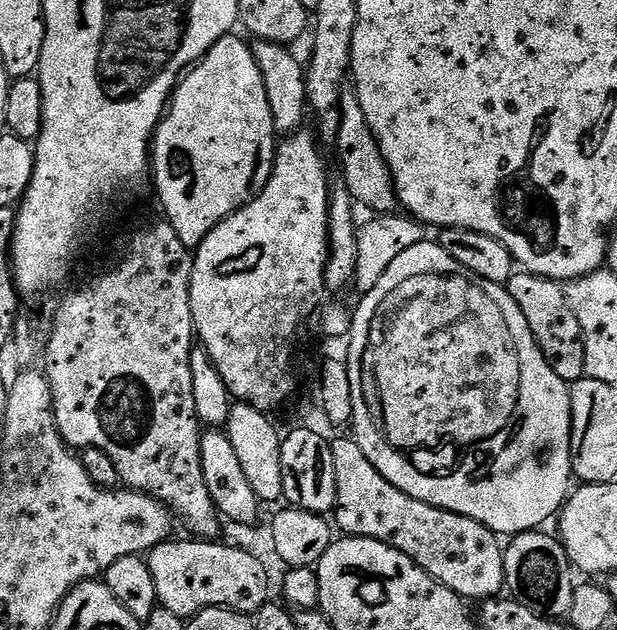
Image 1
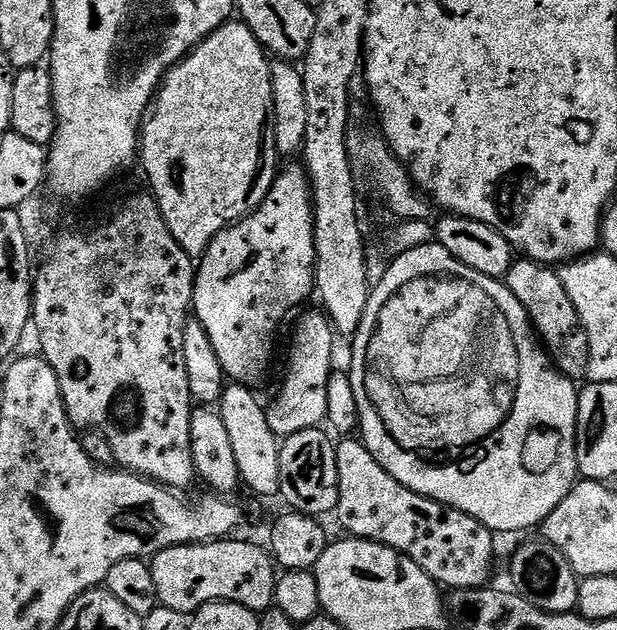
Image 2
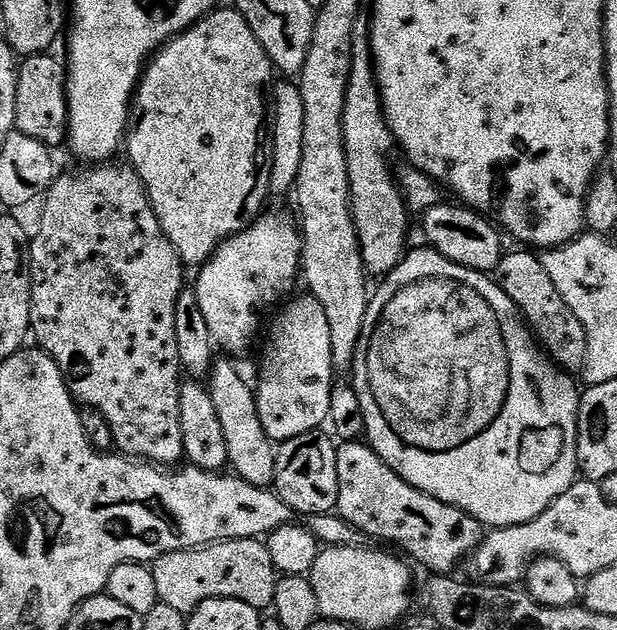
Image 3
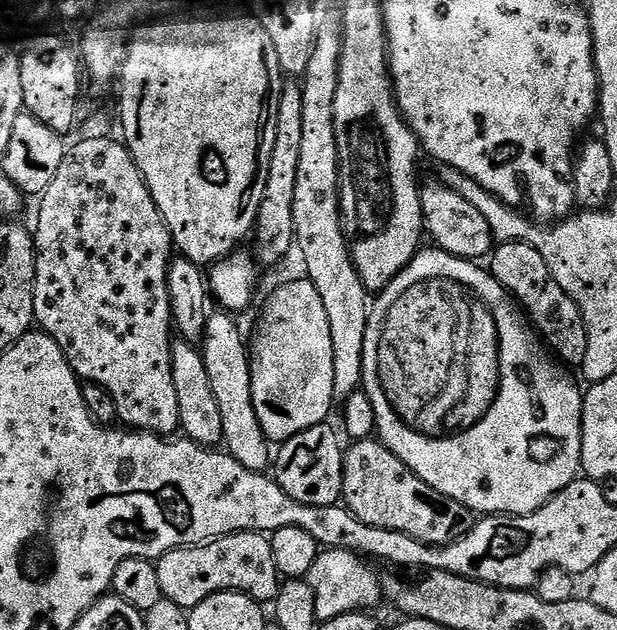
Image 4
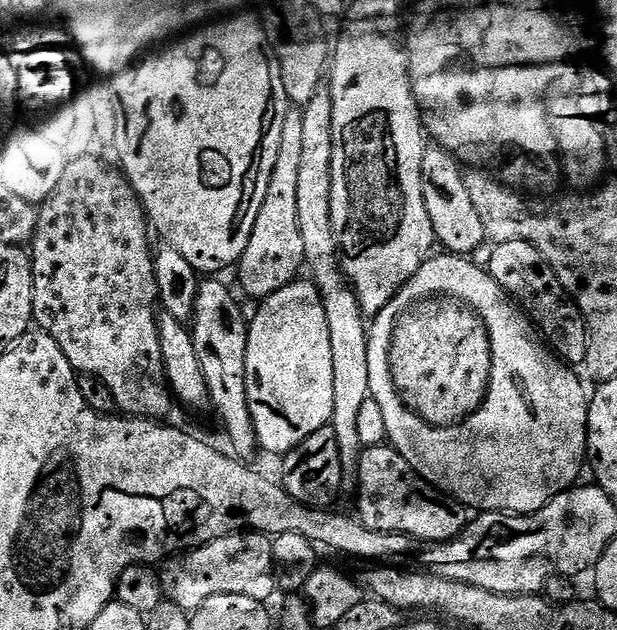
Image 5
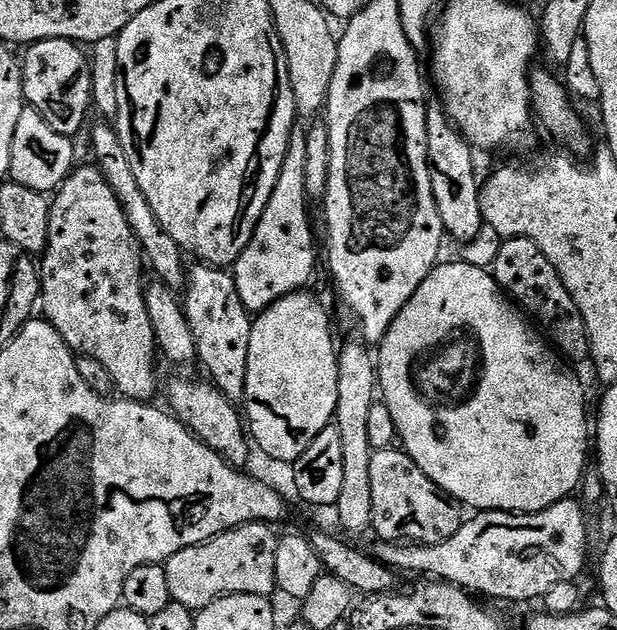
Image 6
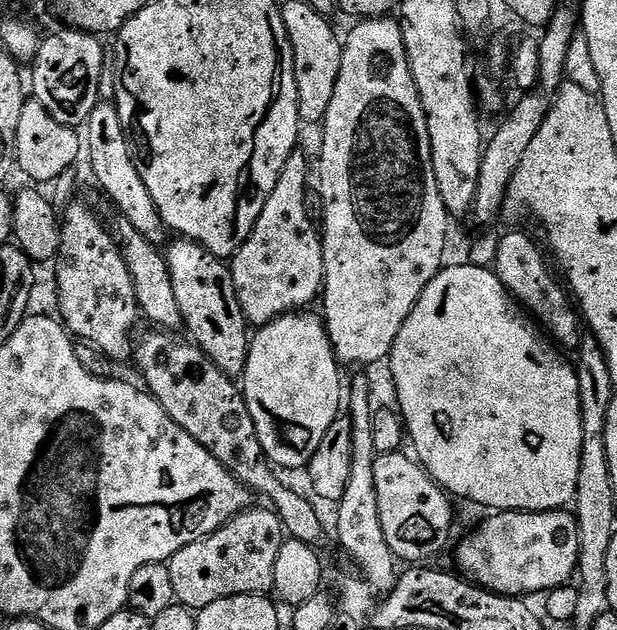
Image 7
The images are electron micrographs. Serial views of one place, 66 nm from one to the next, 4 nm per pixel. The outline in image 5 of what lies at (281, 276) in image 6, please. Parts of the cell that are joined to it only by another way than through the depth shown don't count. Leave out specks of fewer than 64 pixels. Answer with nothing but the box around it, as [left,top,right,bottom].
[238,107,305,298]

